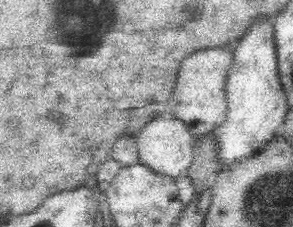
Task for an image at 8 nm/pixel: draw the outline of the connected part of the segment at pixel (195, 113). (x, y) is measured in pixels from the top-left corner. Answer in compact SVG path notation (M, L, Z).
M228 44L198 50L194 54L188 54L180 62L178 74L176 74L176 84L174 84L172 96L168 100L168 108L188 125L193 135L213 130L216 125L224 121L227 110L225 85L231 68L230 64L232 64L232 50Z

